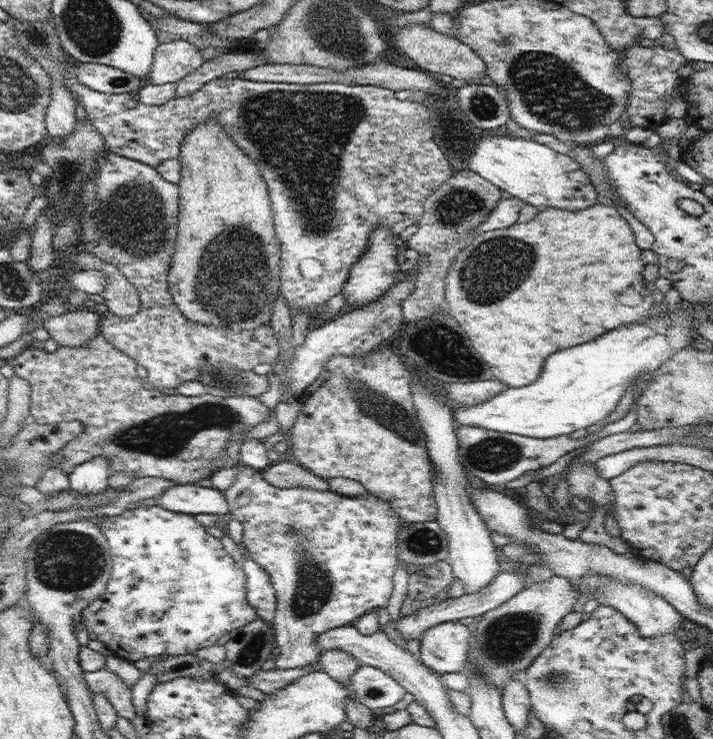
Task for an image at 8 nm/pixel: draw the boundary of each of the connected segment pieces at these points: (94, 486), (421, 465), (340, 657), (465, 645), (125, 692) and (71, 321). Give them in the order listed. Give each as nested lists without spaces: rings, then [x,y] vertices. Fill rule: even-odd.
[[[96,456],[71,468],[68,474],[69,490],[76,498],[98,494],[109,488],[108,478],[111,475],[110,462],[106,458]]]
[[[384,344],[376,351],[362,356],[362,358],[346,356],[346,354],[330,356],[330,358],[326,360],[322,372],[320,372],[316,380],[304,390],[300,398],[300,403],[303,408],[290,434],[287,436],[289,451],[294,455],[296,462],[322,478],[329,479],[343,476],[344,478],[350,478],[350,480],[360,482],[369,493],[378,495],[378,497],[386,500],[386,503],[390,503],[390,507],[394,509],[396,515],[404,519],[408,524],[436,521],[438,510],[436,508],[436,500],[434,500],[434,466],[432,466],[432,462],[430,462],[430,458],[428,458],[428,452],[426,452],[426,434],[424,434],[424,430],[422,430],[422,426],[420,426],[420,420],[418,420],[411,400],[410,372],[408,372],[406,368],[402,368],[398,356],[392,354],[392,352],[392,346]]]
[[[330,649],[320,653],[319,664],[321,670],[338,680],[340,684],[351,684],[352,674],[361,662],[349,652]]]
[[[459,621],[442,622],[421,636],[418,658],[438,673],[465,672],[472,629]]]
[[[106,666],[94,672],[84,672],[84,680],[93,695],[102,692],[110,700],[118,716],[128,720],[136,718],[131,688],[110,667]]]
[[[79,308],[76,312],[68,312],[44,321],[43,328],[48,331],[50,339],[56,341],[58,347],[81,348],[88,345],[101,331],[102,315],[96,311]]]

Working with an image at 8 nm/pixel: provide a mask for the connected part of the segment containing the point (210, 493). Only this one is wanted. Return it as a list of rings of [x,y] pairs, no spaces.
[[[195,483],[172,485],[157,498],[158,506],[172,512],[188,514],[218,514],[229,516],[229,504],[223,494],[214,487],[203,487]]]

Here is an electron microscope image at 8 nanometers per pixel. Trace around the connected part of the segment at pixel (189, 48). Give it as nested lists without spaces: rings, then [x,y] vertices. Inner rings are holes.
[[[182,38],[159,43],[153,56],[153,66],[149,73],[149,83],[177,83],[186,74],[197,70],[204,64],[202,52],[196,45]]]

